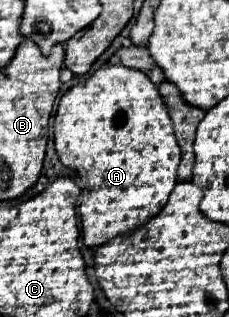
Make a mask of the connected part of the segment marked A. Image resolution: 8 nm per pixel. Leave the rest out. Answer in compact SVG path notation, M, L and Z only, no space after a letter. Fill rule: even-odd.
M104 64L84 84L68 90L54 118L54 146L60 162L80 176L80 218L84 246L98 248L116 236L132 234L140 224L154 218L174 190L180 164L180 146L176 142L168 108L150 82L150 78L126 66Z

